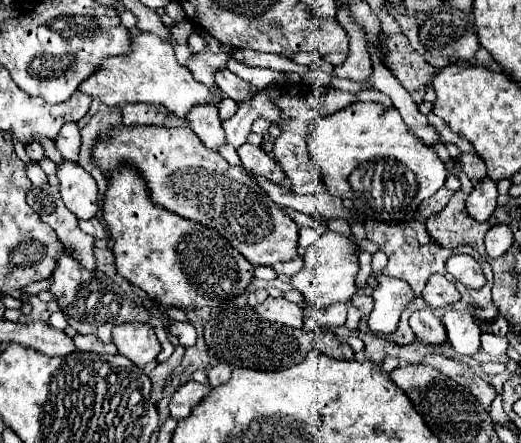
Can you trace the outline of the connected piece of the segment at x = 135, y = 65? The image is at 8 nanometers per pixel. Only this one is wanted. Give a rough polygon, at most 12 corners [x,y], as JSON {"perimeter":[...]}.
{"perimeter":[[153,33],[79,85],[105,105],[161,103],[187,119],[219,99]]}

